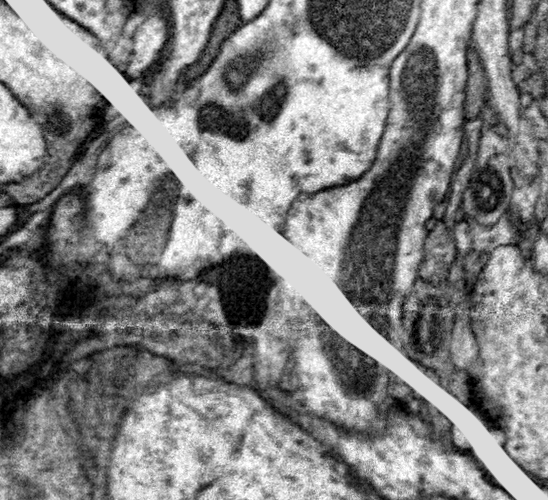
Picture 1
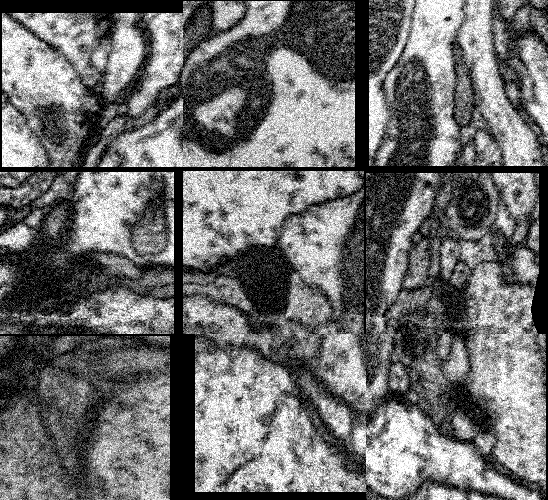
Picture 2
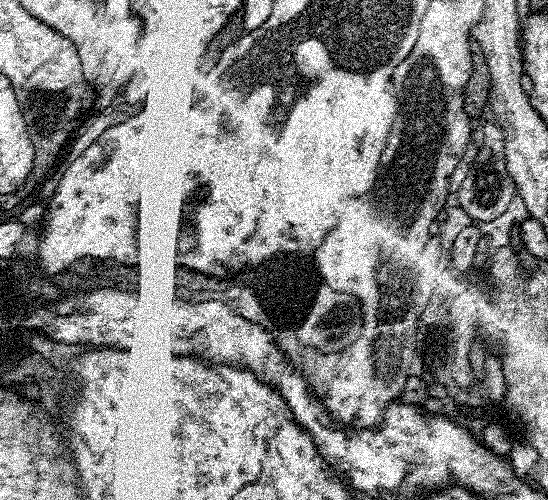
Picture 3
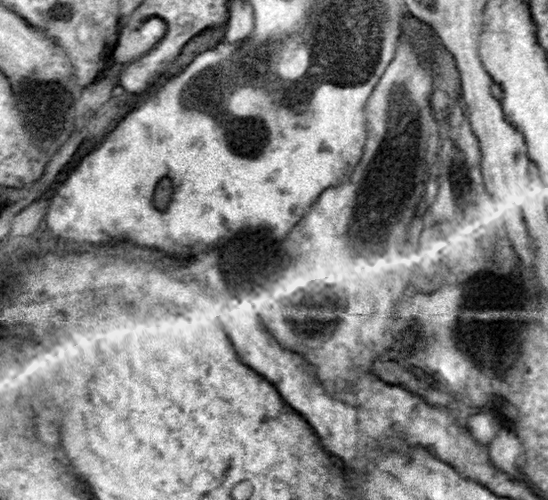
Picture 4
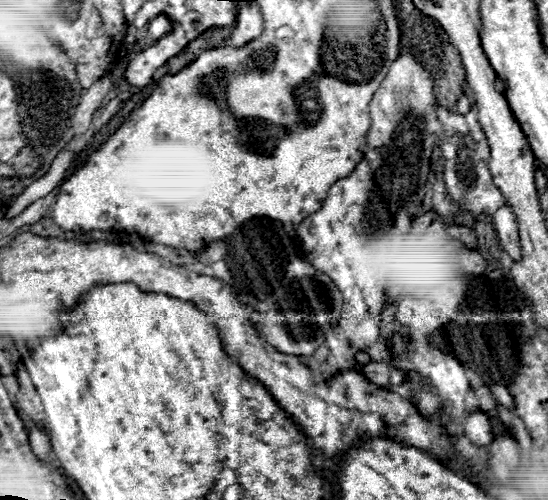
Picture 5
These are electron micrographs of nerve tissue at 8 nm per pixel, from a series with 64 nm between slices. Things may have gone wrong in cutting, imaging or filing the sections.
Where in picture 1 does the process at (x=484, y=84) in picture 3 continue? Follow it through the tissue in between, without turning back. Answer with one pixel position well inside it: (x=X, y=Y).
(x=477, y=91)

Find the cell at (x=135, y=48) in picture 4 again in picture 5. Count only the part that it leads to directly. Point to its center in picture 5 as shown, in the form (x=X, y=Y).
(x=161, y=25)

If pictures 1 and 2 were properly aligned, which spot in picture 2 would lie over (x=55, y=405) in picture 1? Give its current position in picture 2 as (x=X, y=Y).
(x=36, y=404)

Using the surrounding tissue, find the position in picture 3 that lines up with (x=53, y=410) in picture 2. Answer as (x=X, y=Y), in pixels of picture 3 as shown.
(x=63, y=405)

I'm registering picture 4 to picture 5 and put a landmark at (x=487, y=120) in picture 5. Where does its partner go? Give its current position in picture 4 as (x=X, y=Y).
(x=480, y=123)

